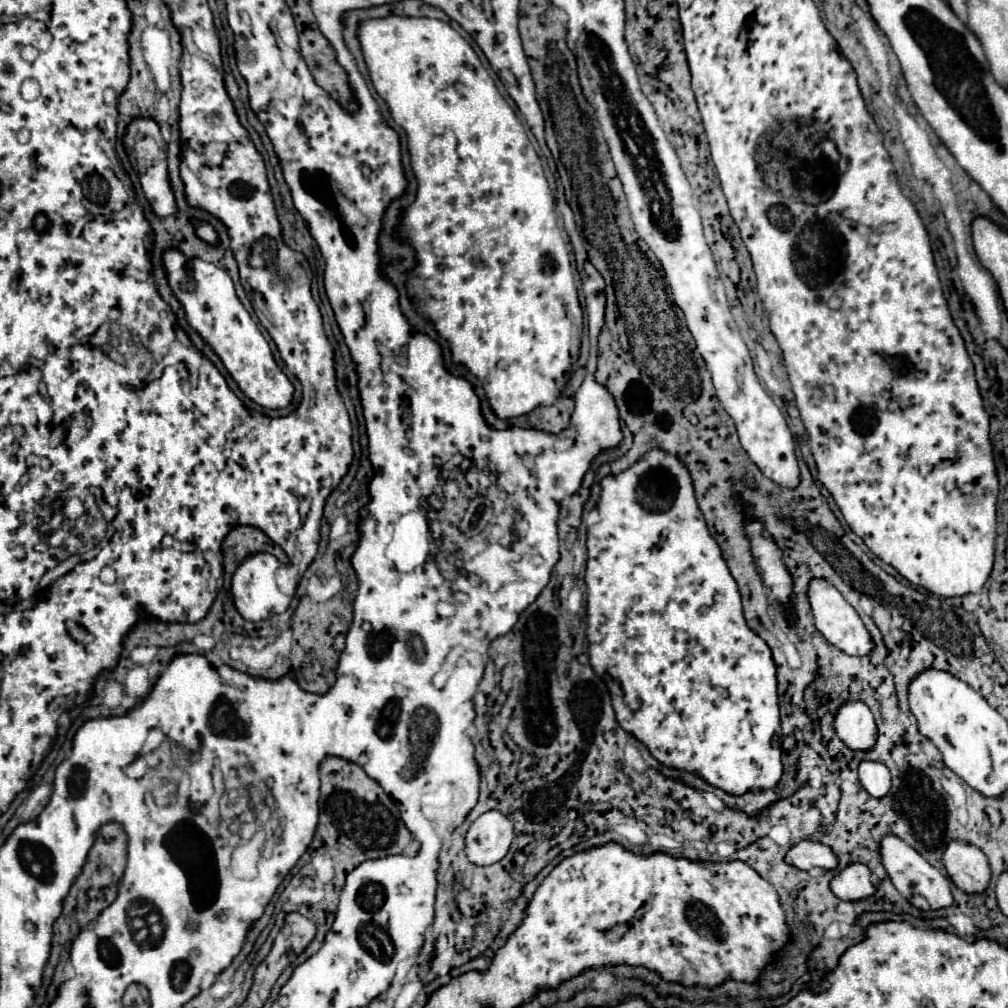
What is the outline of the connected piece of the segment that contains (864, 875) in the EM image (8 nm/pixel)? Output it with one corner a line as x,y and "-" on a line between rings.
852,863
832,877
830,889
836,897
844,901
866,899
876,893
876,887
870,881
870,869
860,863

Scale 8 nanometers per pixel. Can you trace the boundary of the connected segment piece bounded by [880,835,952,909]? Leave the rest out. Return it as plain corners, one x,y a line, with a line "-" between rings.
884,835
880,839
880,857
882,857
882,865
886,867
894,887
914,907
918,907
918,909
940,909
940,907
952,905
950,881
936,867
928,865
928,861
924,861
924,857
920,857
920,853
916,853
916,849
912,849
912,845
908,845
900,837

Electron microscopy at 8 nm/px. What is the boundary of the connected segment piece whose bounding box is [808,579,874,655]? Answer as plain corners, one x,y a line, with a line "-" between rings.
812,579
808,585
808,599
812,605
812,615
814,615
814,625
816,629
840,651
848,653
848,655
866,655
872,651
872,641
870,635
864,627
864,623
860,621
858,613
854,611
854,607
850,603
846,603
846,599
840,595
840,591
824,579

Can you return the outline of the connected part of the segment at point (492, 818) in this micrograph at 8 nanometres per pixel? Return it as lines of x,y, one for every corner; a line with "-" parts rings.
486,811
466,833
466,855
474,865
492,865
508,853
512,839
512,821
500,811

